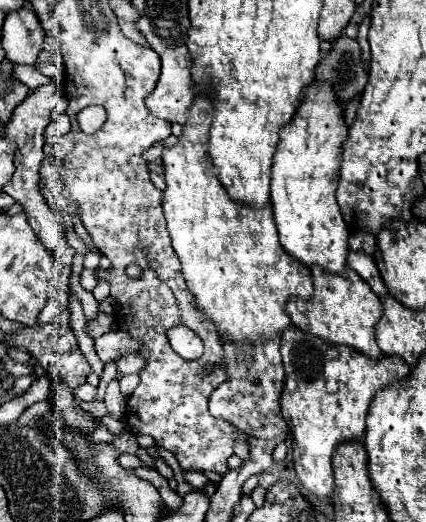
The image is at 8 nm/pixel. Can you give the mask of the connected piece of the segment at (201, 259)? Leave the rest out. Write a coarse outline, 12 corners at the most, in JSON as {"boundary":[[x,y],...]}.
{"boundary":[[197,93],[163,149],[163,213],[199,309],[233,341],[281,335],[307,265],[271,205],[227,195]]}

